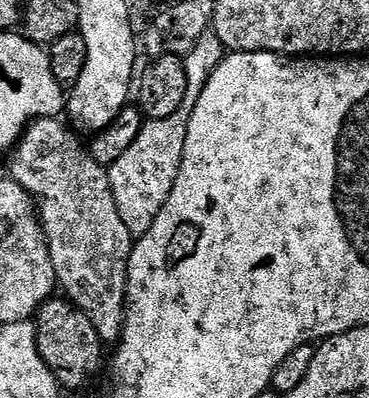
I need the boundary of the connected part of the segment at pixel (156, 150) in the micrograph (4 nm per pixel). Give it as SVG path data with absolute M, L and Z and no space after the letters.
M182 110L168 119L144 122L137 141L133 141L133 145L125 149L125 153L121 153L116 163L110 164L111 188L115 190L119 212L132 236L138 237L149 233L165 201L169 201L171 191L183 170L188 118L188 112Z

